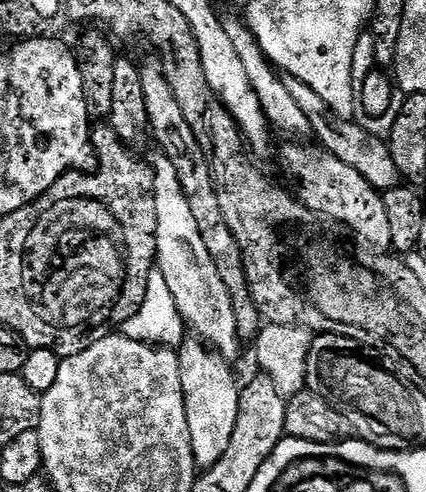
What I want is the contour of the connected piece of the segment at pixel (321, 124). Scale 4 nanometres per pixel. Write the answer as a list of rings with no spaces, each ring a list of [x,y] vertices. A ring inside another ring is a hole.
[[[283,75],[282,82],[288,88],[288,94],[292,94],[292,99],[300,106],[300,110],[304,110],[304,115],[310,123],[310,132],[318,135],[316,140],[321,147],[336,158],[340,158],[340,162],[352,166],[352,170],[364,174],[364,178],[368,178],[368,182],[372,182],[372,186],[379,192],[384,193],[389,188],[399,187],[400,177],[396,170],[396,162],[392,162],[389,143],[383,137],[373,136],[354,120],[340,118],[331,110],[328,102],[324,102],[324,98],[320,98],[320,94],[312,90],[312,86],[304,86],[300,78]]]

